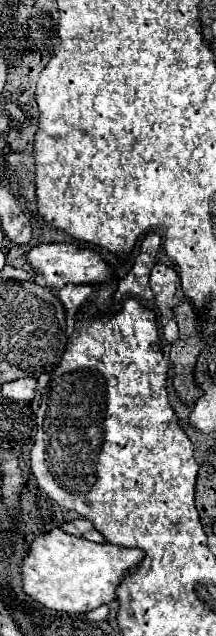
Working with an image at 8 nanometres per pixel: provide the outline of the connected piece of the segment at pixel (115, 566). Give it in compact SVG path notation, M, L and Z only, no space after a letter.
M52 529L48 533L40 533L30 543L22 559L20 569L24 593L54 611L86 613L104 603L110 603L116 597L114 591L120 579L128 569L138 565L142 555L144 553L140 549L128 549L110 543L92 543L68 535L62 529Z

